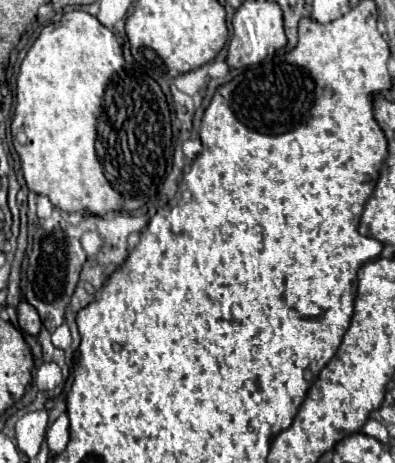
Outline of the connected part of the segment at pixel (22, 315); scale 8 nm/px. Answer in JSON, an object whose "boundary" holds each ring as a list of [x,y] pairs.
{"boundary":[[[24,300],[18,304],[18,324],[30,336],[38,336],[40,326],[42,326],[38,312],[28,302],[24,302]]]}

